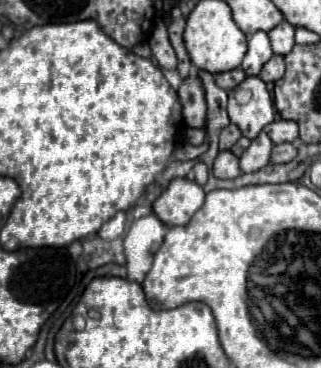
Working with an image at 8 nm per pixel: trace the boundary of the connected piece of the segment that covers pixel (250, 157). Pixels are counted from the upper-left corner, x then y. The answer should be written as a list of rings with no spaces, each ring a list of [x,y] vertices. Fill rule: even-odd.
[[[261,132],[251,144],[249,148],[243,152],[243,156],[239,158],[239,168],[241,172],[257,172],[263,166],[269,164],[269,154],[271,154],[273,142],[269,140],[269,136],[265,132]]]

